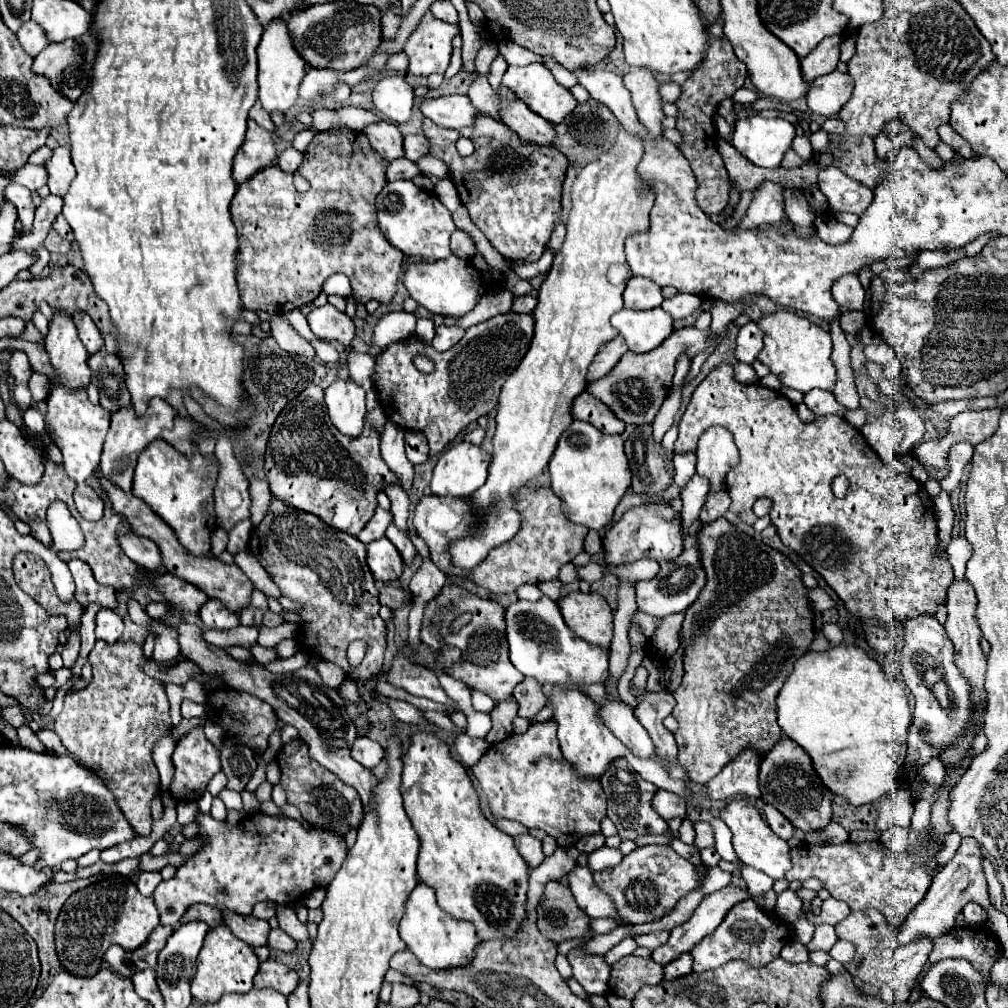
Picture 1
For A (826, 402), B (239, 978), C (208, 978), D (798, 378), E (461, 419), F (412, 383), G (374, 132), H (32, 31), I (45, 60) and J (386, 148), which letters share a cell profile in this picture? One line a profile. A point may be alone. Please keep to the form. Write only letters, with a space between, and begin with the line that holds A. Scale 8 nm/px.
A
B C
D
E F
G J
H
I

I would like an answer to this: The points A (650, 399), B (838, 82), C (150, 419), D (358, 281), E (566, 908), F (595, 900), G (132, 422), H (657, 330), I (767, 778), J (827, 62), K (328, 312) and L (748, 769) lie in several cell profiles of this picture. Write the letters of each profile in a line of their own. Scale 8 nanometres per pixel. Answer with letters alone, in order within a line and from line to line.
A
B
C G
D
E
F
H
I
J
K
L

